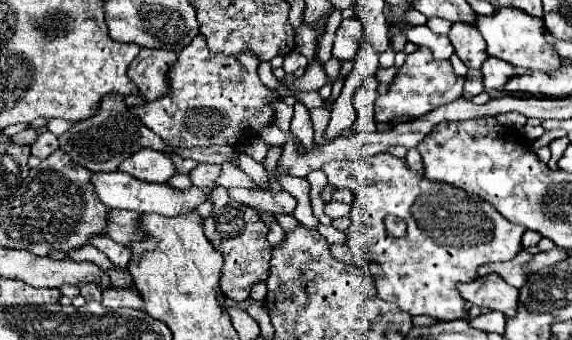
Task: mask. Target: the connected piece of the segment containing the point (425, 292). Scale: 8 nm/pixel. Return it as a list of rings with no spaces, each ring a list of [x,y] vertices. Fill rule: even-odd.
[[[377,154],[355,162],[329,162],[321,170],[327,174],[329,184],[337,188],[347,188],[355,194],[355,204],[349,216],[351,226],[345,232],[347,244],[353,248],[359,246],[363,254],[367,250],[371,252],[369,272],[375,278],[379,298],[385,302],[399,304],[399,308],[403,308],[409,314],[427,314],[441,320],[463,318],[465,300],[459,300],[459,296],[455,296],[455,284],[459,284],[459,280],[475,280],[475,270],[481,264],[511,260],[521,250],[521,236],[525,232],[523,226],[507,222],[505,216],[499,214],[499,210],[491,208],[491,204],[487,204],[479,196],[451,188],[449,184],[443,184],[439,180],[429,180],[421,174],[413,174],[407,162],[401,158],[395,158],[391,154]],[[387,214],[395,214],[405,220],[405,236],[393,238],[387,234],[383,224]]]

